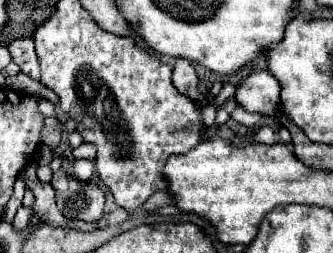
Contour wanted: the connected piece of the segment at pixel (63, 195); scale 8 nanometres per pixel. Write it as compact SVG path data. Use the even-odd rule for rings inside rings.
M57 170L53 174L51 186L55 184L55 200L57 210L67 220L99 220L103 216L105 194L93 182L81 182L67 174L65 170Z

